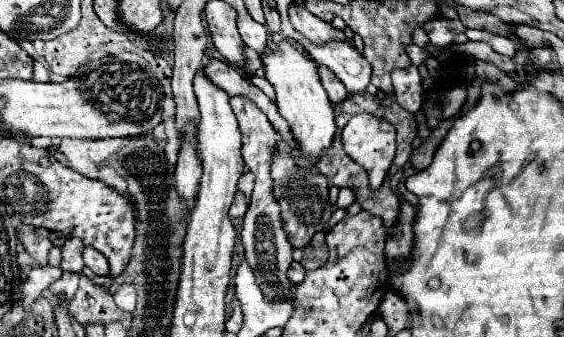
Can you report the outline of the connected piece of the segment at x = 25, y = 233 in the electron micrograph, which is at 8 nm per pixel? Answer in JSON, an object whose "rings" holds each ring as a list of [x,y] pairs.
{"rings":[[[19,226],[19,238],[25,246],[25,250],[39,262],[39,266],[47,266],[49,260],[49,250],[53,248],[49,238],[39,238],[33,232],[33,226]]]}

